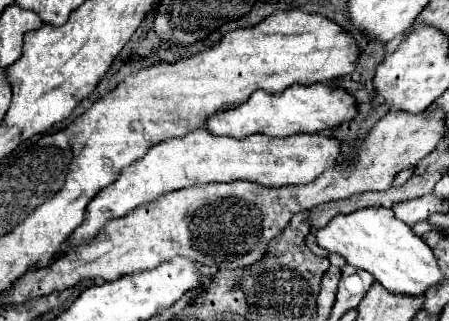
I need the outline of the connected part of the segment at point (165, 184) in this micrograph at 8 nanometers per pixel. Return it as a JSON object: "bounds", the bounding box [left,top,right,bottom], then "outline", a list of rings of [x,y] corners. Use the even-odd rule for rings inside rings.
{"bounds":[66,129,340,249],"outline":[[[206,129],[190,131],[184,137],[168,139],[156,143],[148,149],[142,159],[120,171],[118,179],[104,187],[86,207],[84,223],[68,235],[66,247],[74,249],[92,241],[100,229],[112,221],[128,215],[132,209],[156,201],[164,193],[172,193],[184,187],[206,185],[206,183],[230,183],[230,181],[254,181],[268,187],[280,185],[300,185],[310,183],[324,169],[336,163],[340,153],[340,143],[326,135],[290,135],[286,139],[276,139],[268,135],[252,135],[246,139],[232,137],[212,137]]]}

